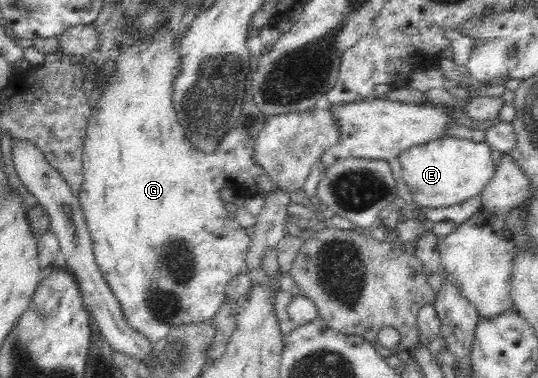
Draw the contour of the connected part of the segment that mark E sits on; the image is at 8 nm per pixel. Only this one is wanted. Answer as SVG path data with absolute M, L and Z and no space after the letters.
M449 136L409 147L400 153L399 160L402 180L412 195L412 202L430 209L450 207L482 193L496 171L486 143Z

